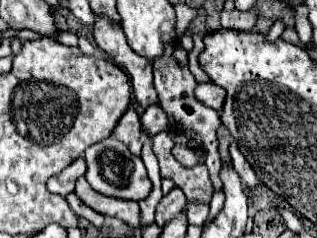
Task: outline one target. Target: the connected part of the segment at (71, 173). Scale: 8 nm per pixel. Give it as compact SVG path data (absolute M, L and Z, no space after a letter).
M81 156L79 160L71 162L61 174L49 178L47 188L49 188L51 192L59 194L59 196L67 196L69 192L75 190L75 182L77 182L77 178L83 176L85 172L87 172L87 162L85 162L85 158Z

